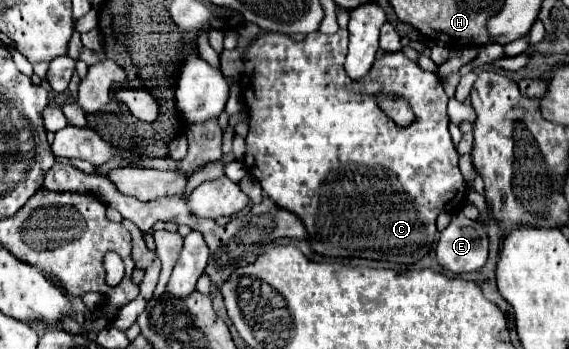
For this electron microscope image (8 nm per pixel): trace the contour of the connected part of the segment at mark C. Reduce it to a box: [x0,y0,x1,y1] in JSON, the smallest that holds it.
[242,30,466,264]

